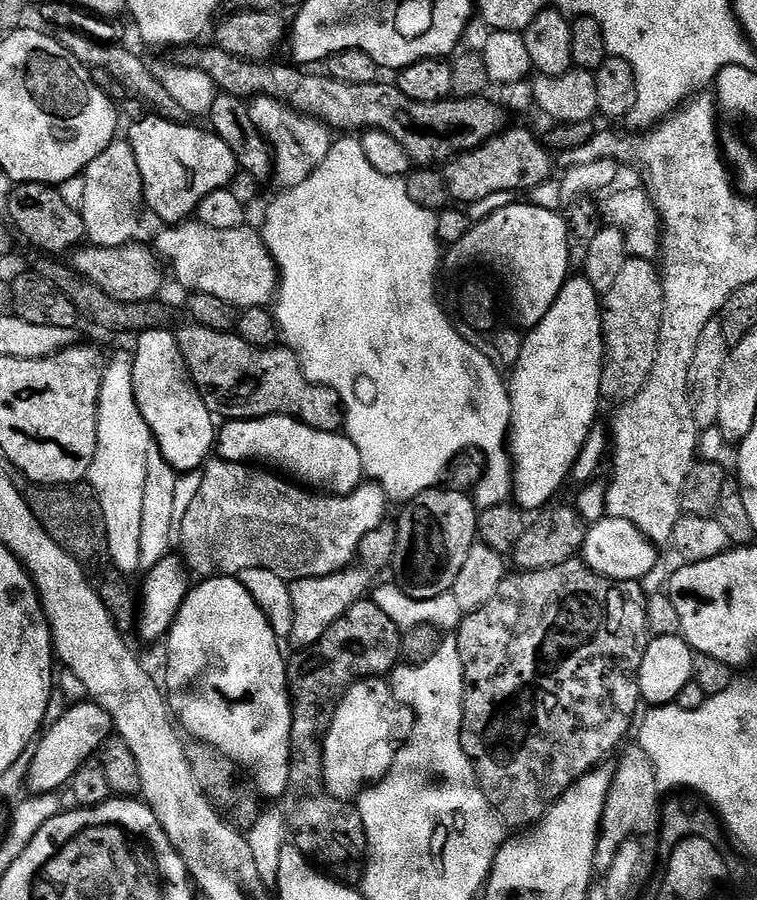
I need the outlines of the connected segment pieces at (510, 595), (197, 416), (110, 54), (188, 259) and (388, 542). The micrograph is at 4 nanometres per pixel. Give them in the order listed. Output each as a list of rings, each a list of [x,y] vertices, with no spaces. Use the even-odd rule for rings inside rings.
[[[580,558],[567,560],[546,570],[516,570],[513,573],[513,576],[512,573],[505,575],[494,598],[480,609],[465,615],[460,627],[455,629],[454,639],[460,651],[464,671],[464,717],[460,735],[462,746],[466,750],[472,769],[476,772],[476,779],[480,781],[480,789],[496,815],[509,829],[527,830],[533,824],[539,824],[544,815],[571,790],[576,781],[581,780],[592,769],[601,767],[607,761],[604,759],[625,743],[624,735],[633,731],[632,720],[642,704],[638,679],[640,659],[644,657],[644,649],[650,637],[646,622],[646,593],[635,580],[611,580],[600,576],[586,567]]]
[[[150,330],[139,333],[135,340],[132,357],[134,398],[138,402],[138,410],[142,410],[142,418],[146,418],[146,426],[150,426],[155,447],[180,474],[203,469],[213,455],[218,424],[192,383],[182,350],[178,350],[176,332]]]
[[[59,30],[55,33],[56,40],[66,50],[70,50],[70,54],[74,54],[74,58],[78,58],[78,62],[82,62],[90,70],[101,68],[107,70],[113,78],[118,78],[118,82],[122,82],[122,86],[126,86],[129,97],[137,96],[140,100],[145,100],[152,107],[151,111],[159,116],[162,120],[173,120],[175,124],[189,123],[190,117],[186,114],[186,110],[182,110],[182,106],[178,106],[178,102],[174,102],[174,98],[170,98],[170,94],[166,94],[166,86],[162,86],[159,75],[139,56],[136,52],[131,52],[128,48],[123,48],[123,43],[103,44],[101,40],[92,40],[88,36],[82,34],[74,34],[70,30]]]
[[[185,222],[163,229],[165,232],[154,243],[155,251],[161,261],[176,275],[176,280],[189,293],[214,294],[222,298],[222,302],[230,302],[238,310],[245,308],[268,308],[276,299],[280,286],[280,269],[270,250],[264,245],[264,237],[251,226],[234,230],[210,230],[199,222]]]
[[[385,522],[378,530],[362,538],[358,559],[343,572],[335,572],[322,578],[291,581],[294,598],[294,630],[290,637],[291,643],[296,643],[295,647],[300,650],[313,648],[322,638],[322,634],[326,634],[326,630],[334,626],[334,622],[338,622],[338,618],[342,618],[346,610],[350,610],[350,606],[365,599],[373,591],[377,583],[376,575],[387,564],[389,567],[393,563],[395,554],[396,530],[391,523]]]

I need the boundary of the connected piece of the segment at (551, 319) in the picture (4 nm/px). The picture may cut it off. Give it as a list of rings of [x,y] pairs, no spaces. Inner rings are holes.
[[[583,274],[573,275],[562,286],[562,290],[558,294],[558,298],[554,302],[554,306],[550,306],[550,314],[546,314],[546,318],[542,318],[542,322],[537,328],[531,329],[525,335],[524,345],[522,346],[522,354],[518,358],[516,367],[510,372],[510,395],[512,398],[512,426],[510,429],[510,455],[512,457],[512,466],[514,469],[514,500],[521,508],[525,510],[543,509],[545,506],[551,505],[552,500],[556,496],[556,491],[565,483],[569,483],[572,467],[578,458],[578,454],[582,450],[582,446],[586,442],[586,438],[590,434],[590,430],[598,422],[596,411],[602,405],[602,397],[600,394],[600,383],[602,382],[602,370],[604,369],[604,318],[602,315],[602,296],[594,290],[594,286],[590,286],[590,282]]]

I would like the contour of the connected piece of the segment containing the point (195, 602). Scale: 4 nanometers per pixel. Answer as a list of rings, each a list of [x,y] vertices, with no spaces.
[[[209,576],[201,579],[199,583],[200,585],[197,583],[191,589],[188,597],[185,598],[176,620],[172,623],[172,629],[166,637],[166,645],[168,644],[168,688],[166,684],[166,692],[169,705],[179,727],[185,733],[188,731],[192,735],[193,741],[209,744],[222,750],[222,754],[226,754],[226,758],[233,760],[240,769],[247,773],[261,797],[283,797],[286,782],[290,778],[290,758],[292,757],[292,698],[288,695],[288,660],[286,655],[284,656],[283,650],[280,649],[281,641],[274,634],[266,614],[252,597],[252,591],[239,578],[235,576]]]

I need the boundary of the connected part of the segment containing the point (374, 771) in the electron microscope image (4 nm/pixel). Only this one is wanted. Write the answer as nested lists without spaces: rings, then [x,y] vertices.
[[[384,678],[359,680],[342,698],[332,719],[332,725],[324,735],[324,784],[328,792],[340,800],[351,801],[369,786],[387,776],[401,748],[412,738],[416,729],[416,716],[394,694],[391,683]]]

